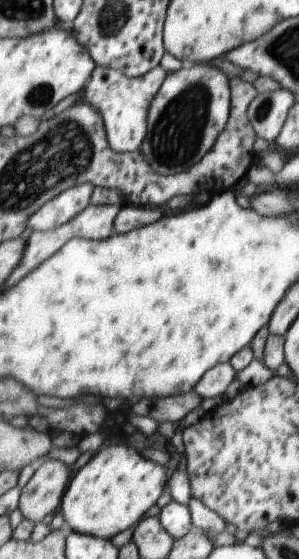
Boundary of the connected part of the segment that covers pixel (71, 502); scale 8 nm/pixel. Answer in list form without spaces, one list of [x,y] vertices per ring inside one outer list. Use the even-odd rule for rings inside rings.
[[[106,444],[74,473],[60,511],[65,516],[68,530],[111,539],[140,524],[148,510],[156,506],[158,498],[168,487],[166,485],[164,465],[144,458],[136,448],[124,444]]]

